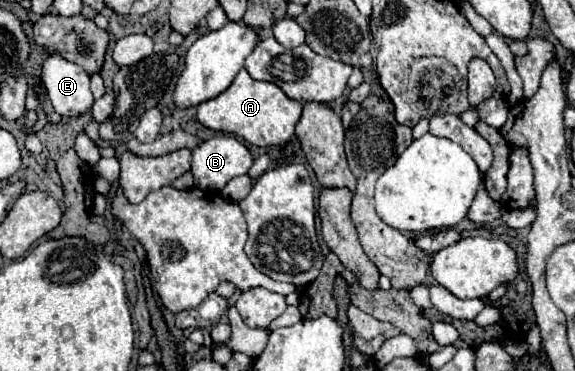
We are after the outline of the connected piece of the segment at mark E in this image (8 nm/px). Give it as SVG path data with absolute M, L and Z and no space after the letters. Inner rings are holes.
M49 56L43 64L41 80L47 88L47 98L51 100L57 114L61 114L61 116L81 116L81 114L91 110L93 94L89 90L89 74L81 66L67 62L61 56Z

